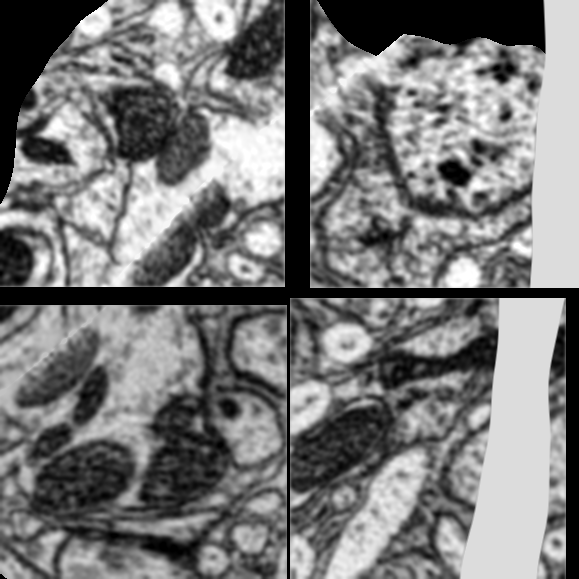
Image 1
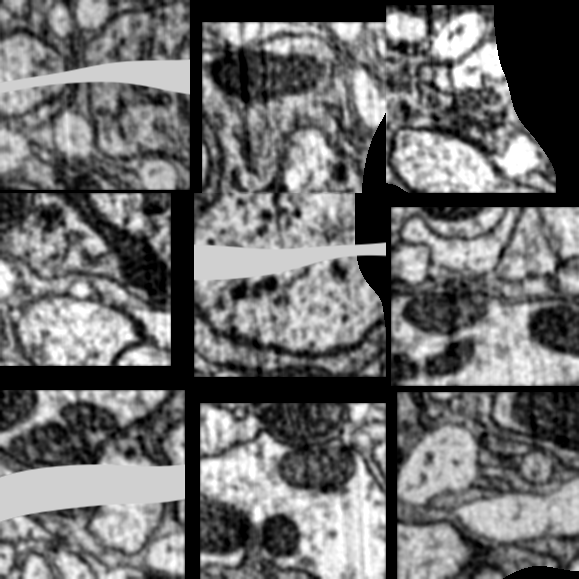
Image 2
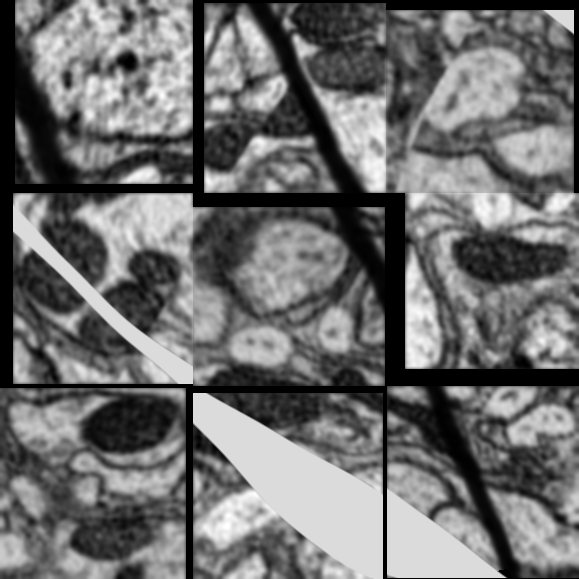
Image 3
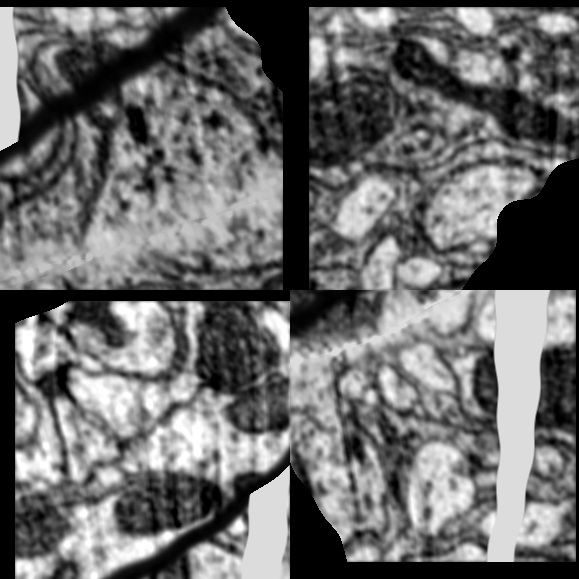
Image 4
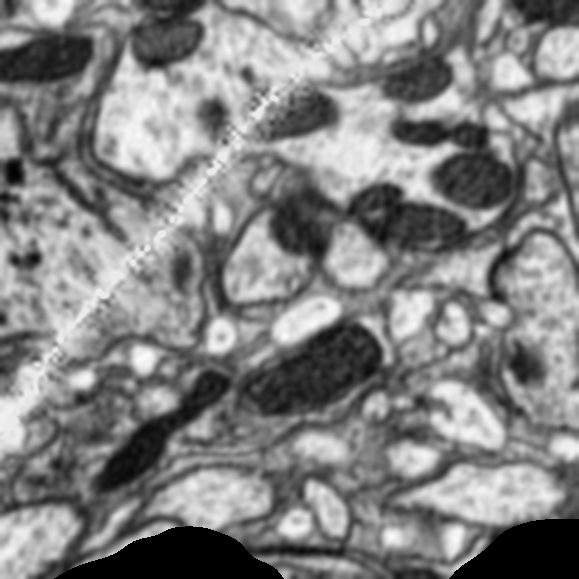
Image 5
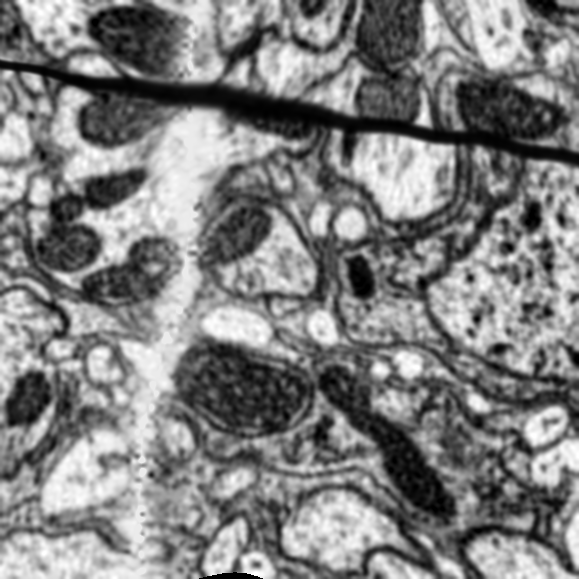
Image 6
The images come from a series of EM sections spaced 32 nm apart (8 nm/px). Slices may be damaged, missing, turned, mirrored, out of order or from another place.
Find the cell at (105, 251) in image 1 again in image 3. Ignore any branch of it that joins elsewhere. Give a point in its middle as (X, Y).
(223, 71)

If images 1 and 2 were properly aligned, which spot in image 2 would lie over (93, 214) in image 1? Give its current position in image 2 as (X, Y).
(567, 222)

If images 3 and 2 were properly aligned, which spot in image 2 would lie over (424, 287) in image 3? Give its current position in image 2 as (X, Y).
(374, 491)

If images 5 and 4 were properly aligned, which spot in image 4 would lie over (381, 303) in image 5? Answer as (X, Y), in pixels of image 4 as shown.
(446, 351)

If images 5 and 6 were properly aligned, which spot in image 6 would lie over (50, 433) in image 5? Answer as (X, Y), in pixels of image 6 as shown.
(506, 462)

